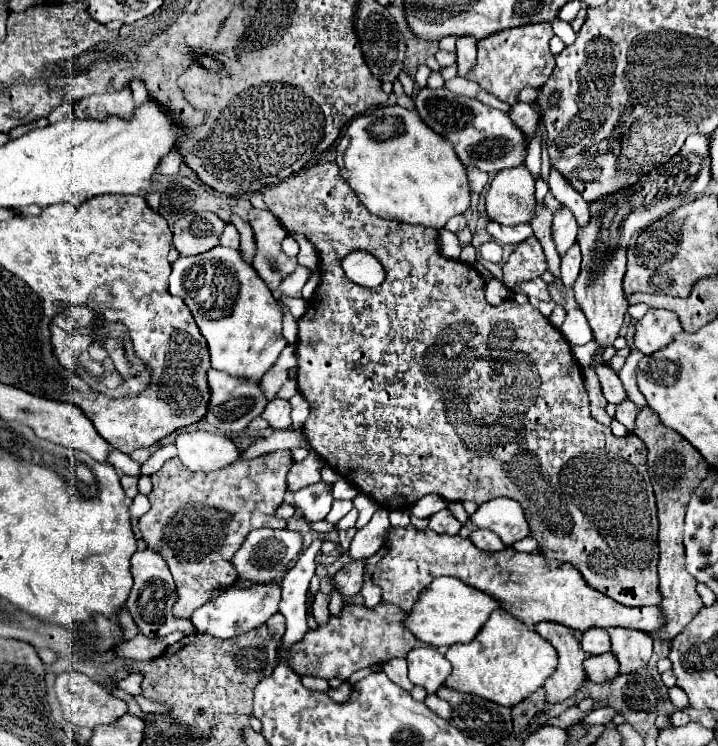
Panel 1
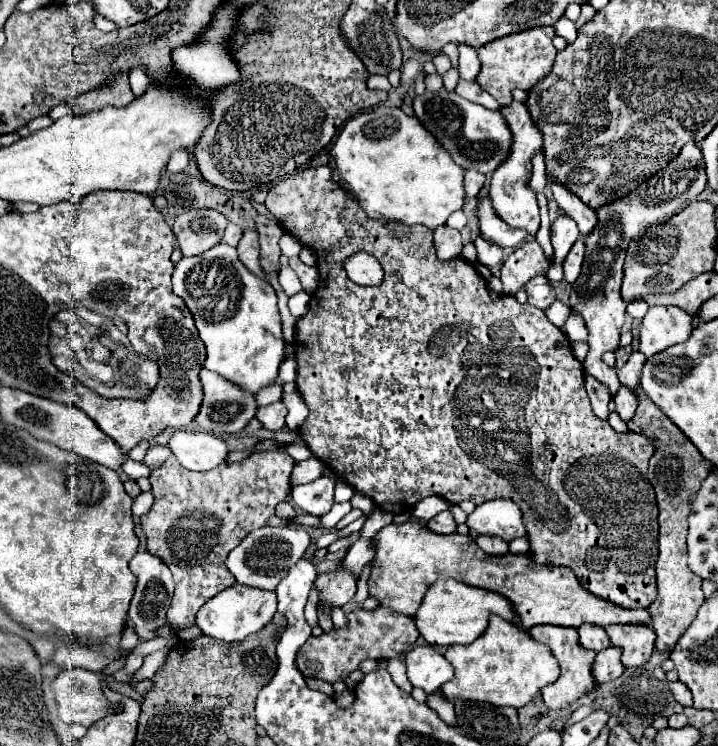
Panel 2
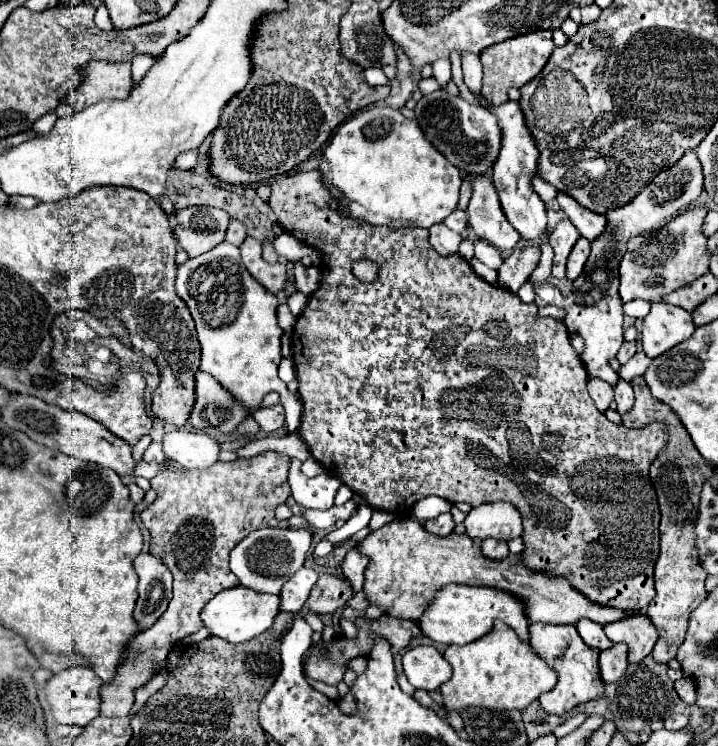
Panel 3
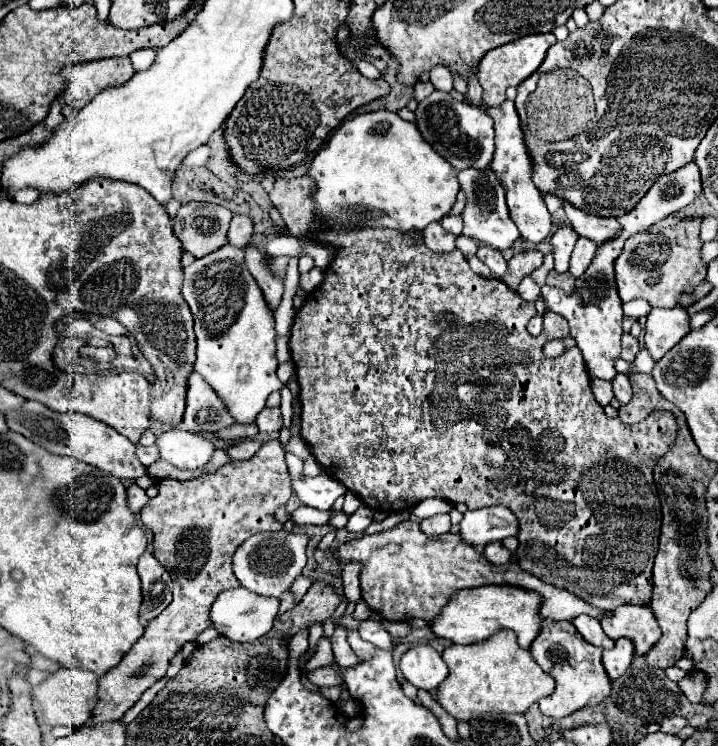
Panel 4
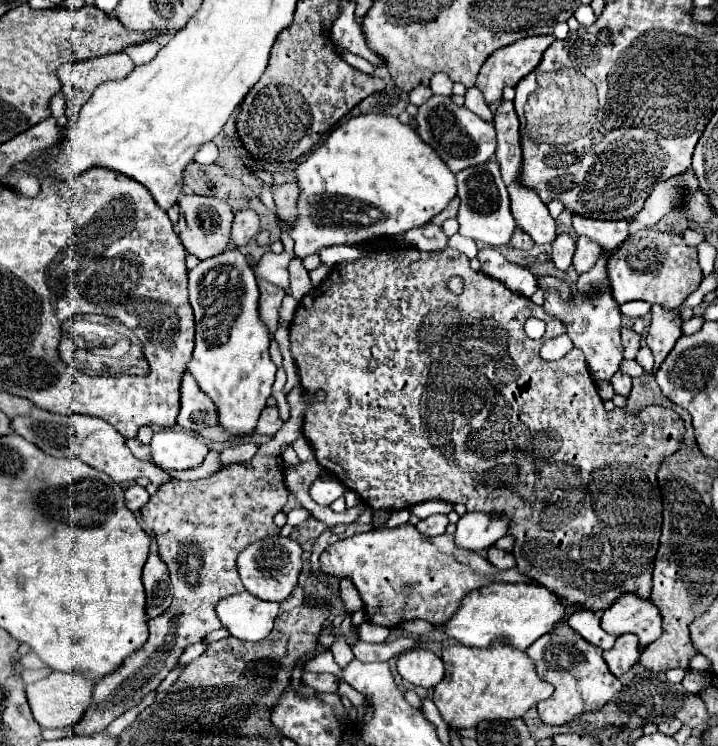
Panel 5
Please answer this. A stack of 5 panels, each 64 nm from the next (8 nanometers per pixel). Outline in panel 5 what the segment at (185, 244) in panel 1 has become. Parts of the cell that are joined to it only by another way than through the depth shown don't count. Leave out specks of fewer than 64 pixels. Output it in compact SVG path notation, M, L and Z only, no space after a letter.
M184 194L180 196L178 206L180 206L180 222L178 222L180 240L184 248L188 250L188 254L198 256L200 260L208 260L212 256L222 254L228 248L234 214L224 200L216 196L200 196L200 194L186 196Z

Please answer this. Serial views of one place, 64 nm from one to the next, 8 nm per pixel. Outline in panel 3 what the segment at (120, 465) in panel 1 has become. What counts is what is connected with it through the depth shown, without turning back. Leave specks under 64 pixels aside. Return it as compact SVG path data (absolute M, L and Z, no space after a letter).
M138 462L138 466L136 466L136 472L134 472L134 476L144 476L144 478L148 478L148 480L152 480L156 474L160 474L164 468L168 466L168 462L160 462L160 464L146 464L146 462Z

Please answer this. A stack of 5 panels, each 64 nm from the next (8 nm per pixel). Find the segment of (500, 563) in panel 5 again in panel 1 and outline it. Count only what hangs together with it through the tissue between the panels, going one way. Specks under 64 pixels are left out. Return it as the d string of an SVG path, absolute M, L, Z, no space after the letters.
M474 530L470 534L470 540L476 544L476 548L484 550L484 552L502 552L506 550L506 544L492 532L488 530Z

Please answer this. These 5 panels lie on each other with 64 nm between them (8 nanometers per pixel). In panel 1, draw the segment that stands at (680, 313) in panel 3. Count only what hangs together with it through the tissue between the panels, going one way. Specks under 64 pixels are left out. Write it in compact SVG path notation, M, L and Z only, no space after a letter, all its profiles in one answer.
M648 310L642 320L636 324L634 344L640 352L652 354L668 346L676 334L682 332L682 324L676 312L670 310Z

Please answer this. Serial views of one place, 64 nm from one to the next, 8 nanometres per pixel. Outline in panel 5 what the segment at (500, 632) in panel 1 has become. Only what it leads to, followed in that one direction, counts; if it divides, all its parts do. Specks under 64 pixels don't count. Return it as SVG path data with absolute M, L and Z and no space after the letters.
M462 644L446 646L442 650L442 662L446 666L446 676L434 688L434 704L442 720L456 730L472 728L480 722L522 718L532 706L554 692L552 684L536 676L534 664L524 652L502 644L494 644L488 650Z

